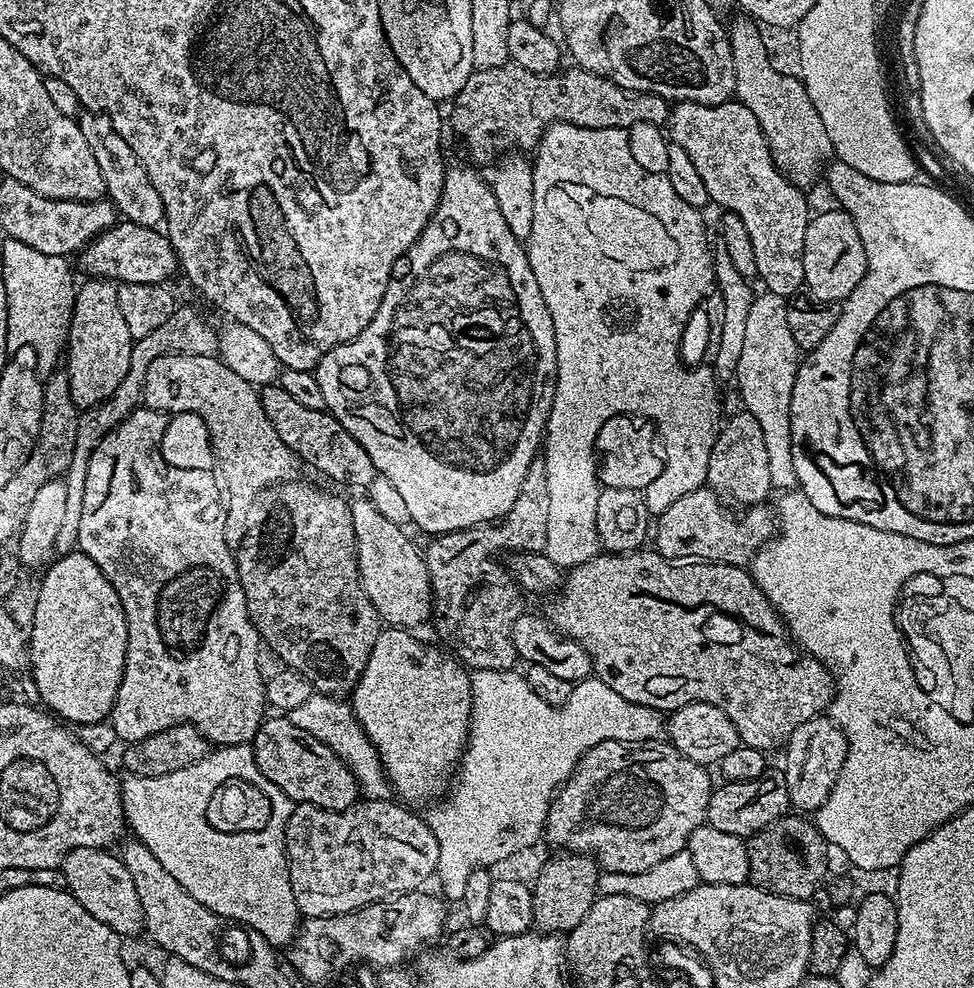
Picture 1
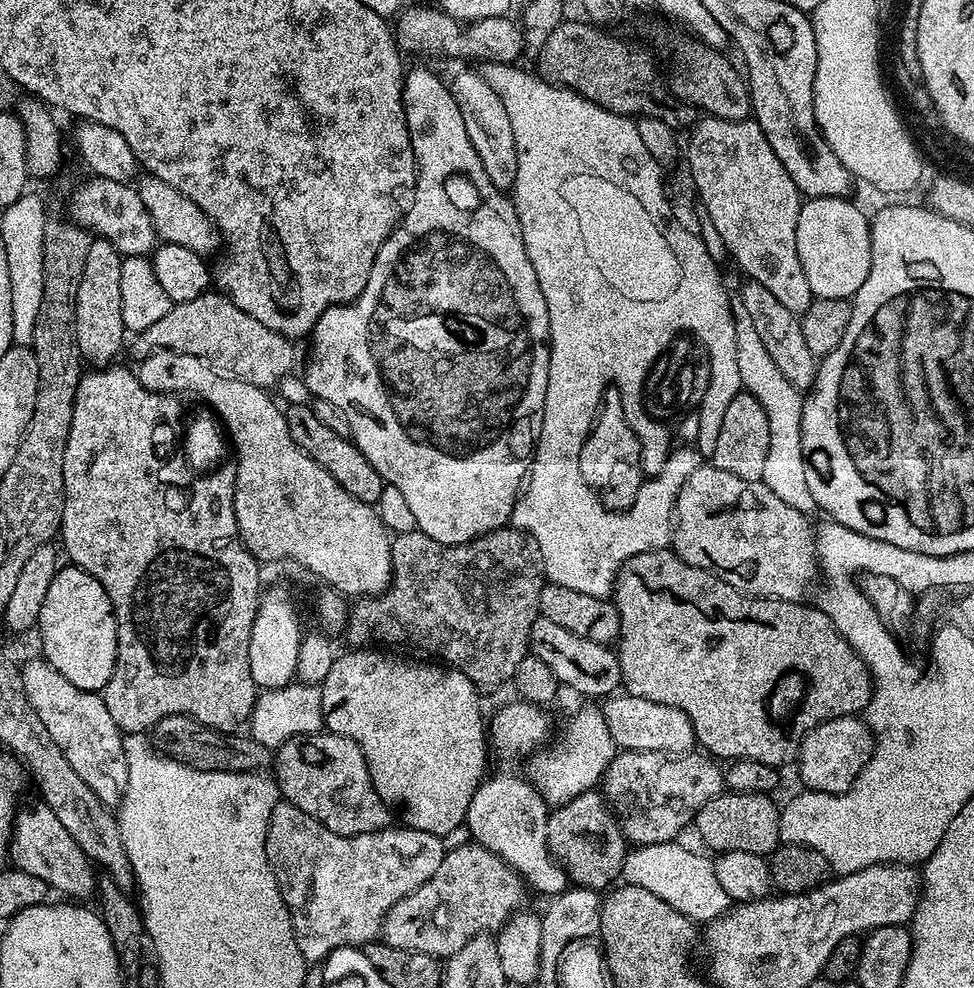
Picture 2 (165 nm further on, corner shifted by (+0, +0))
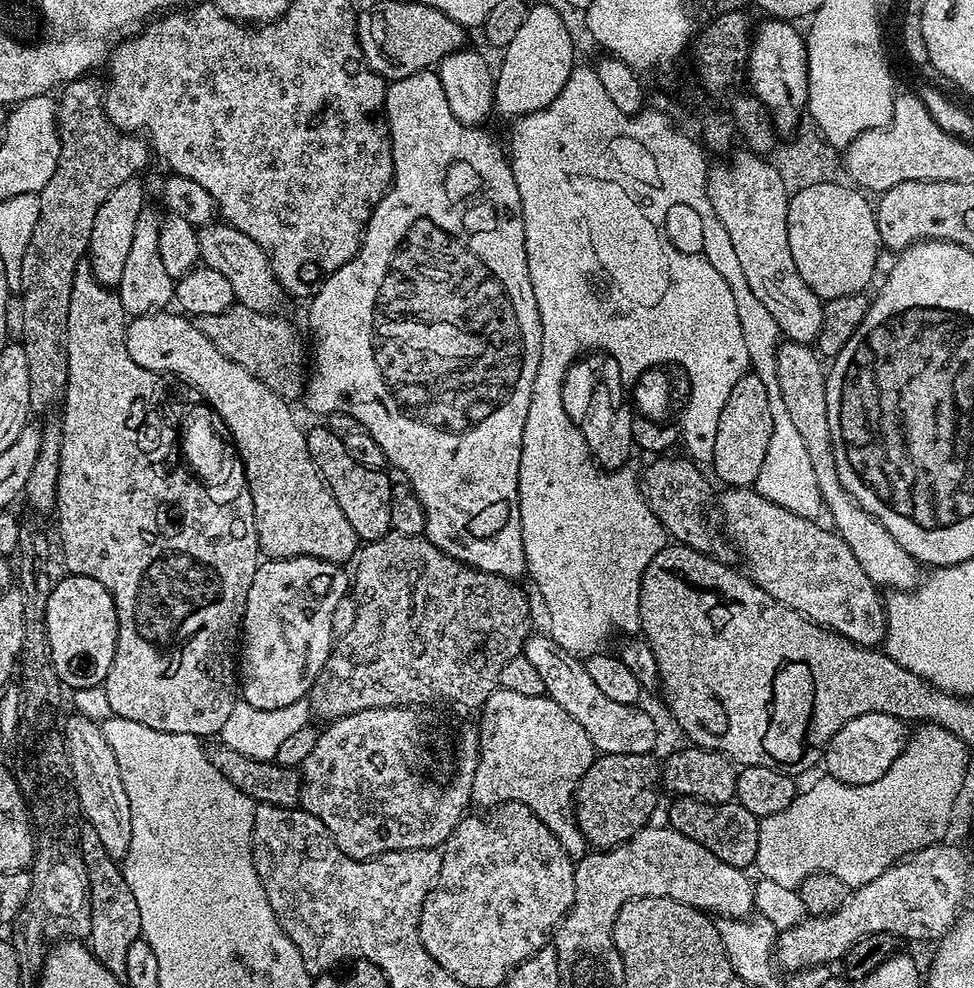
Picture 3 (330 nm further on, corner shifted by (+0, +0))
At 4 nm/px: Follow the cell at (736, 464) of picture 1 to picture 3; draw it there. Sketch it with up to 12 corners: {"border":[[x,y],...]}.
{"border":[[744,375],[718,420],[710,468],[751,488],[766,458],[770,398]]}

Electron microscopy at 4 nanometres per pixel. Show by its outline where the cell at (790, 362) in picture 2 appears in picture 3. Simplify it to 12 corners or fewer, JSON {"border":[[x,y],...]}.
{"border":[[785,339],[778,390],[818,477],[831,527],[881,589],[918,562],[838,478],[815,347]]}

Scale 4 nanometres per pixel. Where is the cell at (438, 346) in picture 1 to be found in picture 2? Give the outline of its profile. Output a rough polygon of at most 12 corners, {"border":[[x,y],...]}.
{"border":[[451,87],[310,333],[315,399],[458,545],[532,467],[548,311]]}

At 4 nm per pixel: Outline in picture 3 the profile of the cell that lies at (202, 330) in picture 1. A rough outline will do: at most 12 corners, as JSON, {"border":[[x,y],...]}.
{"border":[[233,306],[194,323],[230,362],[296,402],[306,340]]}

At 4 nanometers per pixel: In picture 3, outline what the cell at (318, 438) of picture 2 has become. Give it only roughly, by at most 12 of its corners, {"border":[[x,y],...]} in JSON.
{"border":[[341,433],[308,449],[357,541],[392,531],[387,471],[350,458]]}

